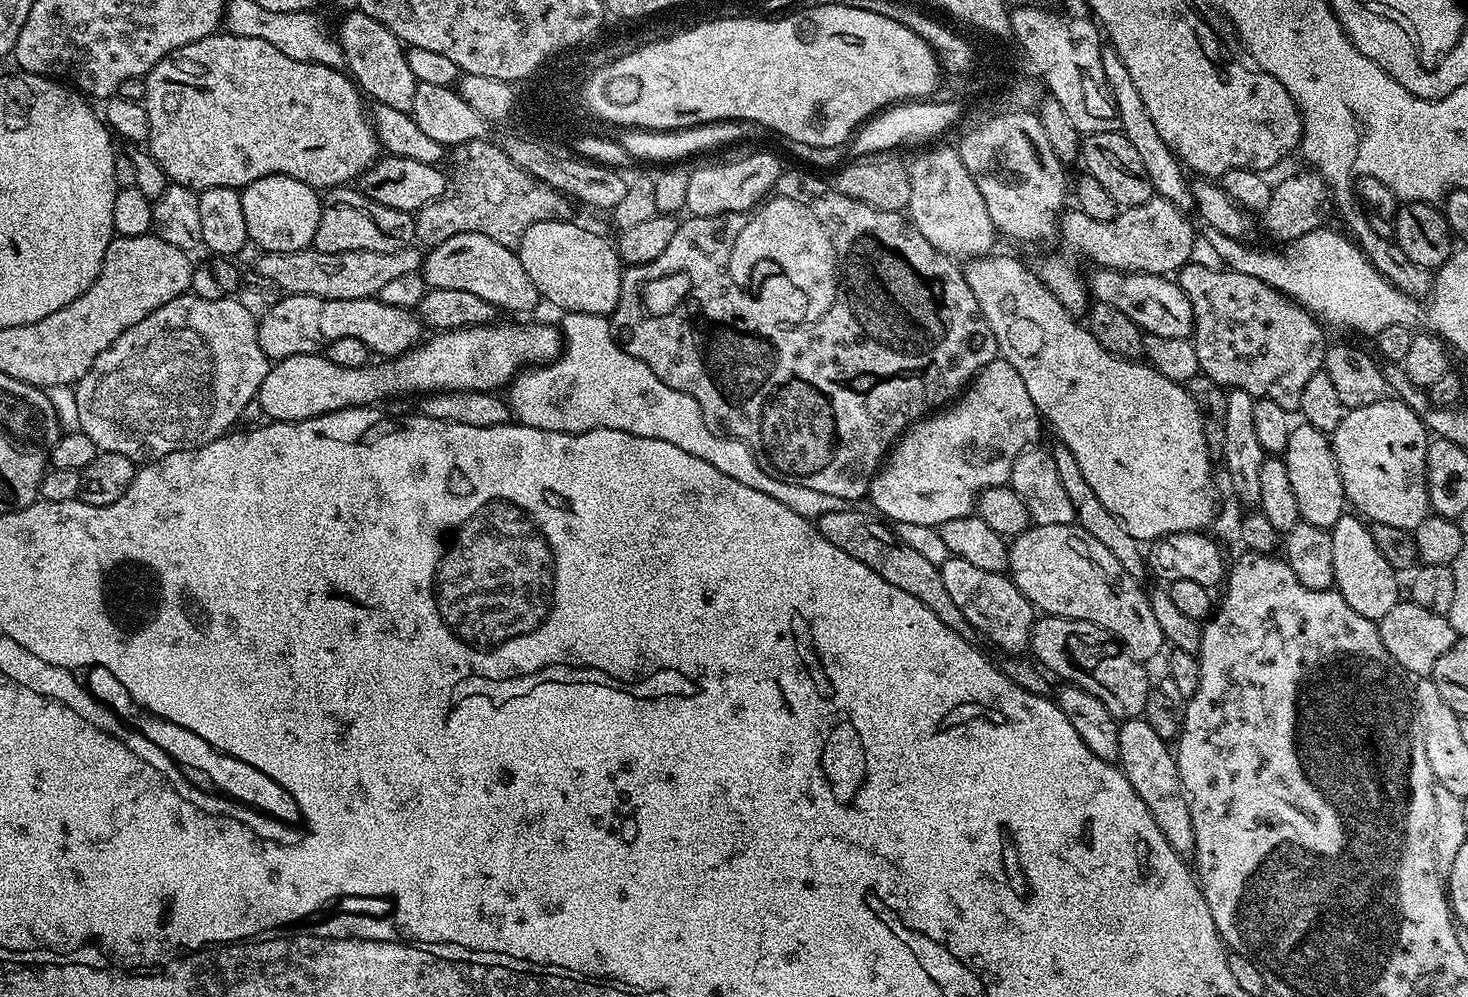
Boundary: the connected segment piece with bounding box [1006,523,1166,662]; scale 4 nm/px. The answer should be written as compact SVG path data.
M1077 523L1066 526L1032 524L1008 544L1006 572L1014 586L1018 586L1020 593L1032 603L1033 609L1049 616L1090 622L1115 636L1135 660L1149 662L1159 654L1160 647L1165 647L1162 626L1158 626L1158 618L1154 618L1154 610L1150 610L1148 592L1140 589L1141 581L1128 574L1106 546Z

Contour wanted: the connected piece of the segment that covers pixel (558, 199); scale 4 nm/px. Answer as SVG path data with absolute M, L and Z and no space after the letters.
M487 139L472 140L466 146L457 147L456 180L454 176L450 191L415 213L416 240L425 249L446 242L446 238L454 238L454 234L467 232L481 232L486 238L494 238L494 242L515 249L522 234L526 234L534 222L559 220L569 215L569 201L564 193L535 180L506 158L503 147L496 145L495 148L488 143Z

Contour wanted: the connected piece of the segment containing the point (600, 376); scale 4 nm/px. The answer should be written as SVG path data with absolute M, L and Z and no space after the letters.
M564 312L562 323L562 351L555 360L539 366L528 366L523 369L507 385L506 399L511 415L517 421L538 430L551 432L589 432L590 430L622 430L626 434L638 434L642 438L658 438L662 442L671 442L678 450L686 450L686 454L694 454L694 458L702 458L702 462L710 462L714 470L722 470L730 478L751 486L753 490L762 490L762 494L770 494L770 498L778 498L782 506L790 506L794 514L810 521L817 521L822 514L830 514L830 510L842 510L846 501L834 498L834 494L822 494L818 490L810 490L806 486L791 484L785 480L774 478L758 466L754 454L741 440L717 434L708 427L706 418L702 418L702 410L690 394L682 390L674 390L646 366L638 358L626 354L618 346L612 335L612 322L609 317L582 314L581 312Z

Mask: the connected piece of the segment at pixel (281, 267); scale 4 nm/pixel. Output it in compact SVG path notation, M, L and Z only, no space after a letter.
M416 246L389 252L350 250L342 254L322 254L313 247L297 252L265 252L254 265L255 272L278 282L285 293L314 298L376 298L382 286L394 278L402 278L402 274L420 272L421 268L422 252Z

